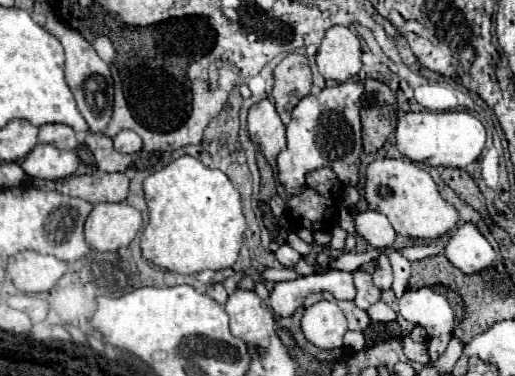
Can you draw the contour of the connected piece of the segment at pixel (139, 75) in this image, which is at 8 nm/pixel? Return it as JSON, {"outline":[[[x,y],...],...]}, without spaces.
{"outline":[[[199,16],[175,18],[145,28],[125,24],[125,34],[121,34],[121,40],[111,42],[121,42],[121,54],[115,56],[115,66],[123,82],[125,100],[137,122],[153,132],[171,132],[185,124],[191,114],[191,88],[185,82],[185,70],[189,62],[197,60],[213,48],[215,30],[211,24]]]}

